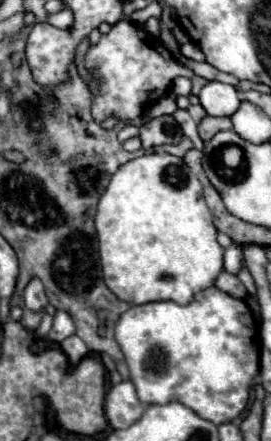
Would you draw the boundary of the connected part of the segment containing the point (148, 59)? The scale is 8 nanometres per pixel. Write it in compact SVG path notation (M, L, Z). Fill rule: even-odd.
M119 20L107 34L101 34L101 40L95 46L89 46L85 54L85 70L99 86L97 92L89 90L91 114L99 124L107 118L117 118L121 122L139 118L143 110L147 110L171 90L171 84L177 76L193 74L173 58L173 54L157 36L147 34L139 24L133 24L129 20ZM93 72L97 72L101 80L97 80Z

